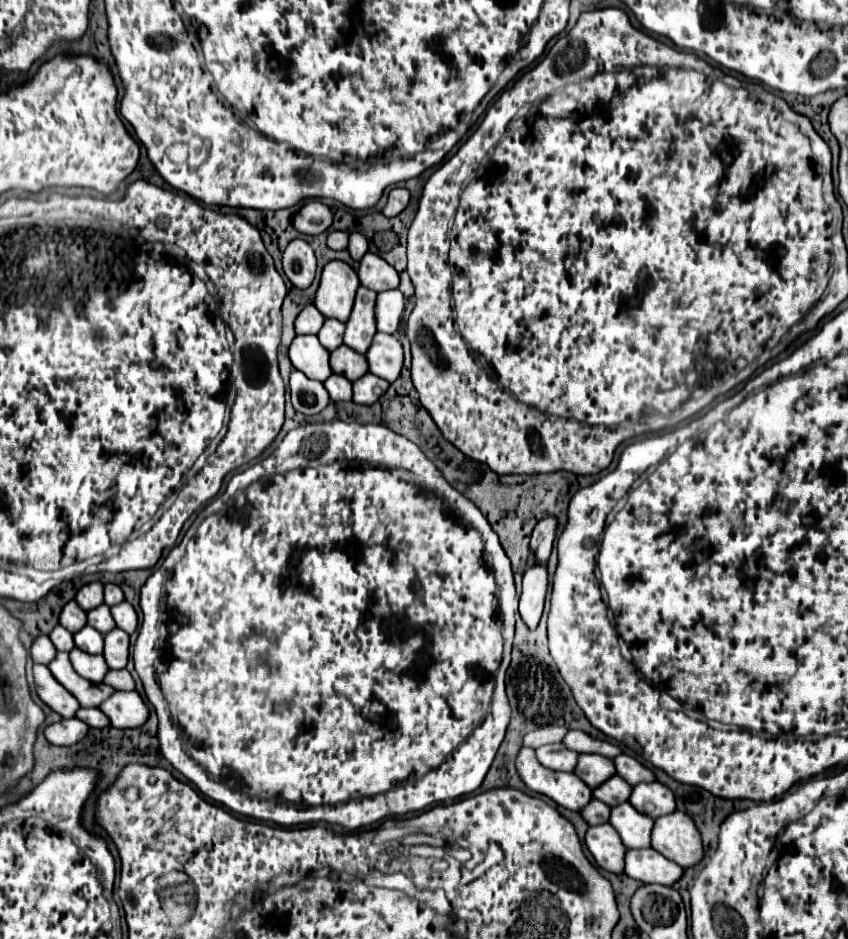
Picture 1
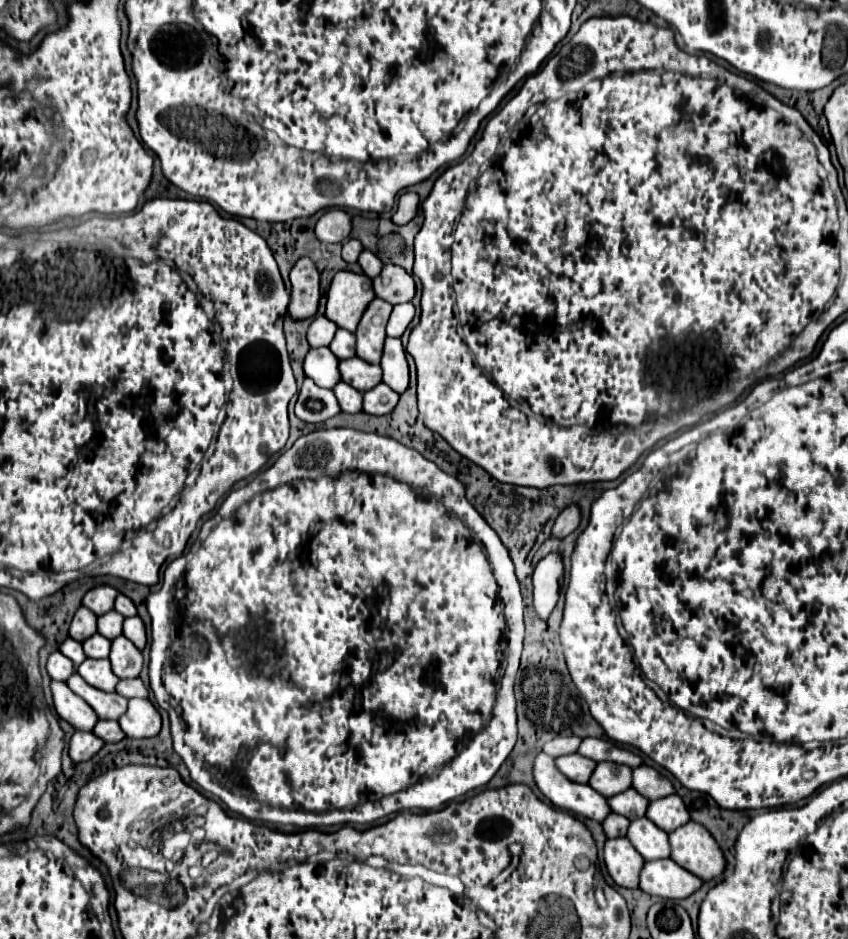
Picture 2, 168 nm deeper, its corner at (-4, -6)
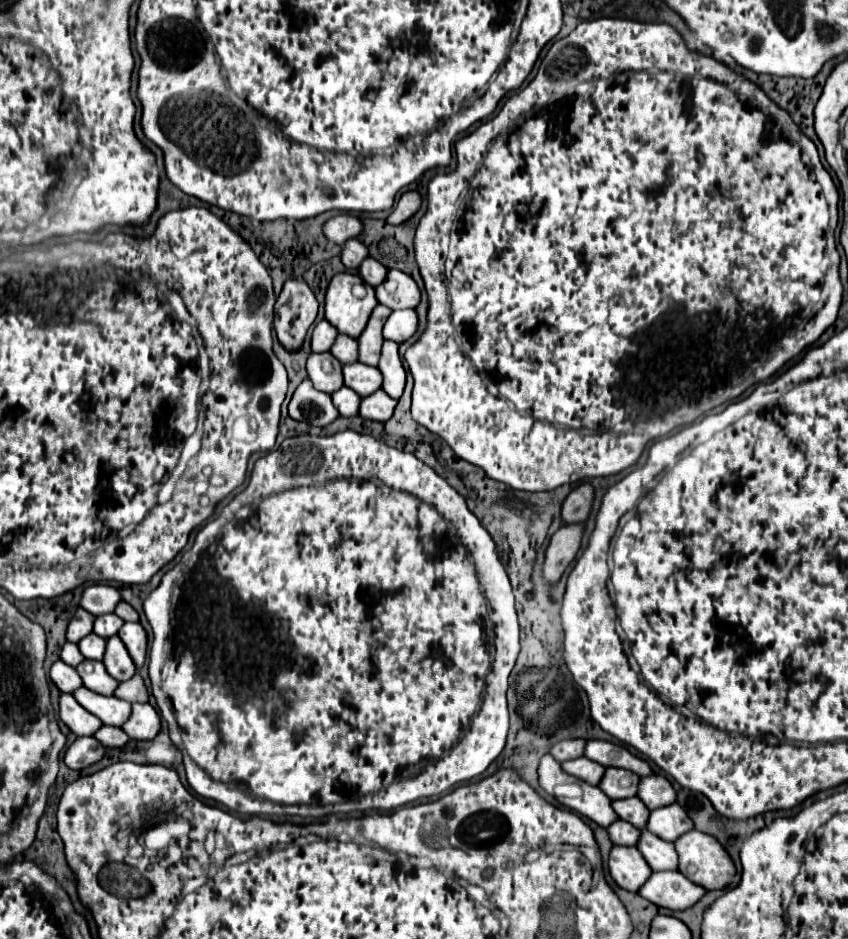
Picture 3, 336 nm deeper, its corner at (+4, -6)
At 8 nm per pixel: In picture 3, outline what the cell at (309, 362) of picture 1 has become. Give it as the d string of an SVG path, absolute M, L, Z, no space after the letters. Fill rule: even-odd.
M329 352L323 354L311 354L307 358L307 376L313 382L313 388L333 394L337 388L343 386L343 376L341 376L341 362L333 358ZM323 360L329 360L333 364L333 372L323 370Z

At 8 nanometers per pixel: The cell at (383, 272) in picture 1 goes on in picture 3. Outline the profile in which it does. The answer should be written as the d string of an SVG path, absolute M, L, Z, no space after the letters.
M391 268L387 272L383 284L379 284L375 288L375 292L377 292L377 300L381 304L389 306L391 310L415 308L421 300L421 292L419 292L415 280L395 268Z

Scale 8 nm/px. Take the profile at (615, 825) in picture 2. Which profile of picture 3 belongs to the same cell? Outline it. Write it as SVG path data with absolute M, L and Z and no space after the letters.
M615 820L615 822L607 828L607 832L609 832L609 838L611 838L613 844L633 846L633 844L637 844L637 832L641 832L641 830L637 830L635 826L631 826L631 824L625 822L625 820Z

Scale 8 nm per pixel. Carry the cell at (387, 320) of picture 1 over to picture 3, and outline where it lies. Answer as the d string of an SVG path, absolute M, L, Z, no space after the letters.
M411 308L405 310L393 310L391 316L385 322L383 338L389 338L393 342L405 342L411 338L417 330L417 314Z

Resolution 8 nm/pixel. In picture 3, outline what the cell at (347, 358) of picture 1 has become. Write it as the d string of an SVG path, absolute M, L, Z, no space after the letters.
M361 362L345 364L343 376L345 376L345 386L355 390L361 398L365 398L381 388L381 372L375 366L367 366Z

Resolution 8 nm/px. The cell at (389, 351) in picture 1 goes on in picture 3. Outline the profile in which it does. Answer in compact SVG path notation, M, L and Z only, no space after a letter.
M385 340L381 350L381 360L379 360L379 370L383 374L381 388L395 400L403 394L403 388L405 388L405 368L397 348L399 348L397 342Z

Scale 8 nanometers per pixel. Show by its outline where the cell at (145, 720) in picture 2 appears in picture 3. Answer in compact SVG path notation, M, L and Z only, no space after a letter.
M133 704L129 720L121 728L133 740L153 740L161 728L161 718L151 704Z

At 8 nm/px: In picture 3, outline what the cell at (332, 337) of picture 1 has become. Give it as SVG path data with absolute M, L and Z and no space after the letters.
M339 334L335 338L335 344L329 350L341 364L349 364L357 360L357 340L345 334Z

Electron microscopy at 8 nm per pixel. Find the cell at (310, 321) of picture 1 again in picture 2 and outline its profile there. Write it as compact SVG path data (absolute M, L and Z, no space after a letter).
M317 316L311 326L309 326L309 332L307 332L307 338L309 338L309 344L311 348L321 348L321 346L329 346L333 336L337 332L337 324L329 322L325 316Z

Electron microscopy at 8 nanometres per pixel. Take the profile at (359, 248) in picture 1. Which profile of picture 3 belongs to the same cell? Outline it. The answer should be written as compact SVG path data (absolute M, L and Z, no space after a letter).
M365 258L359 266L359 276L371 286L381 284L381 280L385 280L385 272L387 272L387 268L373 258Z

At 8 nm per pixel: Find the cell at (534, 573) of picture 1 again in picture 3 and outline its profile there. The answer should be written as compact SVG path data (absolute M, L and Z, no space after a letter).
M567 524L561 526L553 536L545 550L545 560L541 566L541 576L545 584L555 584L563 576L569 562L575 558L581 544L583 524Z

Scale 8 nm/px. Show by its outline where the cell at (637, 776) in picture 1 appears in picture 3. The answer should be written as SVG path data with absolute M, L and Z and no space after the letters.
M655 774L641 778L637 796L645 802L645 806L649 810L651 808L661 808L665 804L673 804L675 802L675 790L669 784L669 780L663 778L663 776L655 776Z

